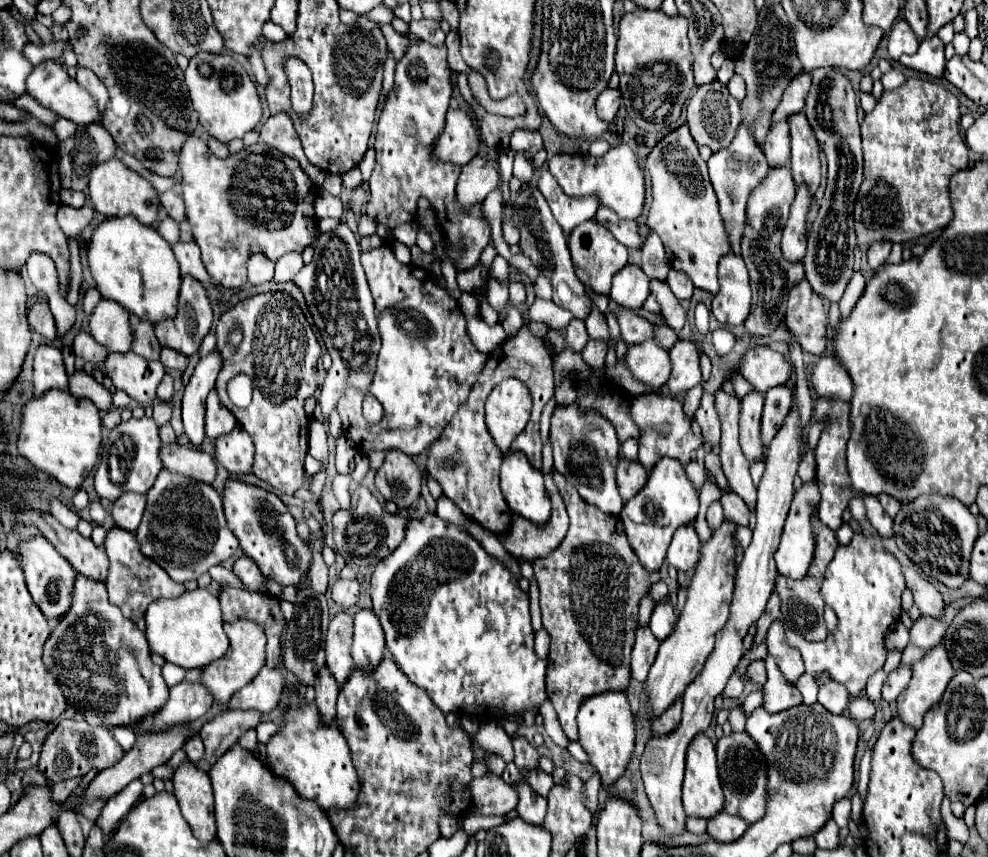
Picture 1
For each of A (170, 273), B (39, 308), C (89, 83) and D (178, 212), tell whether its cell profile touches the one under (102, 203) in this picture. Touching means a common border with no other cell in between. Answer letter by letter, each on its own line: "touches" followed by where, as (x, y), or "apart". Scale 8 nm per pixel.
A: touches (132, 217)
B: apart
C: apart
D: touches (160, 204)

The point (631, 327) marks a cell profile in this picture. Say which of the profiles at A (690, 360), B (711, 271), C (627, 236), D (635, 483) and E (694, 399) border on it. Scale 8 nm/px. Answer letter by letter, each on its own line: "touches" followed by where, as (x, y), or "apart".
A: apart
B: apart
C: apart
D: apart
E: apart

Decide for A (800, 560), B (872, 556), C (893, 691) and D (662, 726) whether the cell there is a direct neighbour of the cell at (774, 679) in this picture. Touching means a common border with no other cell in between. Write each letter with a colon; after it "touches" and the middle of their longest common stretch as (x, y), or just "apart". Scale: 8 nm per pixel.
A: apart
B: touches (800, 693)
C: apart
D: apart

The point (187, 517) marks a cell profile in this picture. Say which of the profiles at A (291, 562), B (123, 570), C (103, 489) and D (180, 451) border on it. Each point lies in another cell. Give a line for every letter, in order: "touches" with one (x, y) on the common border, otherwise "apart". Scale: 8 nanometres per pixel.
A: touches (227, 523)
B: touches (155, 562)
C: touches (154, 480)
D: touches (187, 476)

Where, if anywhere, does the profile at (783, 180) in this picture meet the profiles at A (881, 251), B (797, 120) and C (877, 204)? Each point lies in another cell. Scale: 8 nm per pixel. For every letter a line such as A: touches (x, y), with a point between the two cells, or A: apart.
A: apart
B: touches (791, 175)
C: apart

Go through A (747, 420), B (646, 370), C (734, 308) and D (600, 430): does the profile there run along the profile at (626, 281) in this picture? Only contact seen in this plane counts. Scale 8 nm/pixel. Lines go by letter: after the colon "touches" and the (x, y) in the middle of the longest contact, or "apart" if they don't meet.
A: apart
B: apart
C: apart
D: apart

